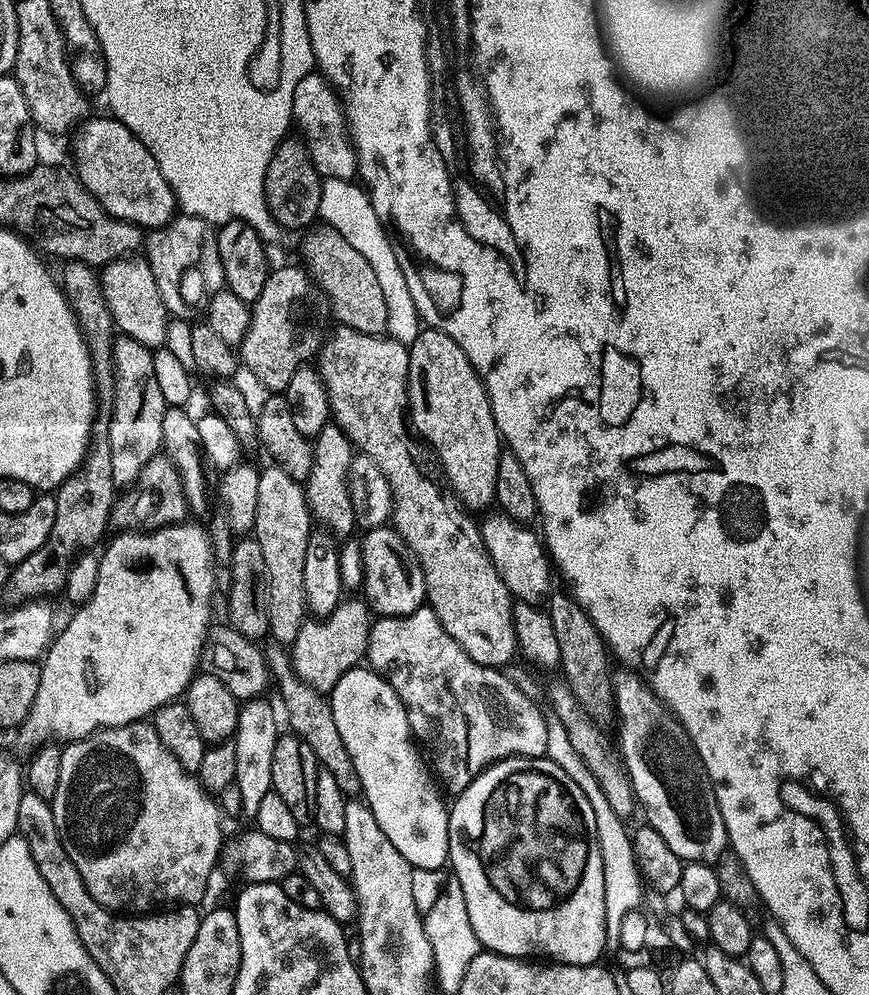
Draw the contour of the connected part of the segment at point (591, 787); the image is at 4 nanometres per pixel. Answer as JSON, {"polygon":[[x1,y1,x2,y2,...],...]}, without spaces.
{"polygon":[[590,778,583,781,586,798,590,798,590,806,594,810,594,822,596,823,596,837,598,838,598,850,602,850,602,882,606,890,606,934,608,935,607,947,614,950,620,948,620,931,624,925,624,920,630,913,637,911,641,907,646,896,646,884,640,873,640,866,636,861,636,854,632,844,629,828,627,829,625,819,614,814,610,807,610,802,606,802,606,794]]}

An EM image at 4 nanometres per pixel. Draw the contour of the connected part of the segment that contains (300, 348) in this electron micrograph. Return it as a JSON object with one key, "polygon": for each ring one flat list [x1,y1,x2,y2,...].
{"polygon":[[288,264,285,268,273,267,266,278,266,286,262,286,262,294,256,303,251,305,252,322,243,343,238,349,239,359,268,387,272,394,283,393,290,382,290,374,301,367,308,356,304,348,319,349,322,336,319,336,304,321,304,303,308,295,314,291,313,281,303,267,295,268]]}

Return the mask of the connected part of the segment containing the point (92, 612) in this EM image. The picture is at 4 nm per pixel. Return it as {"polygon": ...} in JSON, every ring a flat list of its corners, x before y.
{"polygon":[[183,522,178,524,171,524,168,527,156,528,152,531,121,531,120,536,116,536,112,541,109,539,107,541,108,549,105,552,101,551,99,553,100,565,98,566,98,582,94,586,94,594,90,594,90,598,87,602,79,605,75,609,76,612,68,620,68,625,64,629,57,631,55,633,54,639,48,646,48,651,44,653,42,657,42,663,40,664,40,681,38,682,38,698,34,698,34,706,30,710,30,714,26,719,24,719,22,728,24,736,28,740,40,740,36,742,48,742,55,738,57,741,64,740,63,742,71,742,73,740,80,740,84,736,88,736,90,733,97,731,102,728,117,728,123,724,134,724,143,721,145,718,151,717,153,712,157,712,163,704,171,704,173,702,179,701,181,697,187,693,188,683,191,682,193,676,197,675,198,669,202,664,202,653,205,651,206,645,210,639,210,627,208,628,208,623,212,620,212,595,216,592,216,572,217,569,214,567,214,557,212,555,212,542,211,539,203,527,200,528,196,524,190,524,191,522]]}

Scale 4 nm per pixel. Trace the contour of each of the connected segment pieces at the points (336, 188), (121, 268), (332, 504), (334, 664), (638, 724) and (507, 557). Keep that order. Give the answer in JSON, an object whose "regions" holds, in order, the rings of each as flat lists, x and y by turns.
{"regions":[[[327,178,322,183,319,219,327,227,342,234,342,238,346,238,346,242,350,242,350,246,354,246,354,250,358,250,358,254,362,254,362,258,370,262,380,283,382,295,386,298,387,335,405,346,412,344,414,338,418,338,422,321,414,306,414,298,410,298,410,289,406,287,406,274,402,274,397,249,392,249,392,240,384,229,385,221,378,218,371,195,356,180]],[[125,258,103,265,100,280,112,311,117,329,123,335,142,342,147,348,156,350,164,344,170,315,159,294,154,271,144,258]],[[335,422,322,426,322,430,314,438,312,445,314,466,310,466,310,474,303,485,304,494,308,498,308,510,323,527,337,538,348,538,357,531,354,518,354,502,350,502,348,475,350,462,354,455,352,440]],[[341,599,340,605,323,619,305,619,298,630,298,638,290,645,292,665,302,682,325,694,331,693,338,678,342,678,342,674,346,674,351,668,357,667,368,651,373,613,363,599,348,599]],[[620,670,612,679,612,703,616,724,620,727,618,751,624,758,624,769,632,783,632,792,636,796,636,803,642,809,647,827,658,830,662,838,666,838,670,850,678,854,682,861,704,863,711,865,716,862,723,852,729,851,728,831,722,822,722,814,718,810,716,794,712,791,712,784,704,769,704,763,691,738,677,720,675,714,652,693,643,675,631,670]],[[499,510,493,513,493,516,481,519,479,525,486,554,490,554,494,570,498,570,502,582,506,582,506,590,513,598,525,600,527,604,540,604,550,591,548,579,553,572,541,537,537,533,535,536,528,524,519,524]]]}

